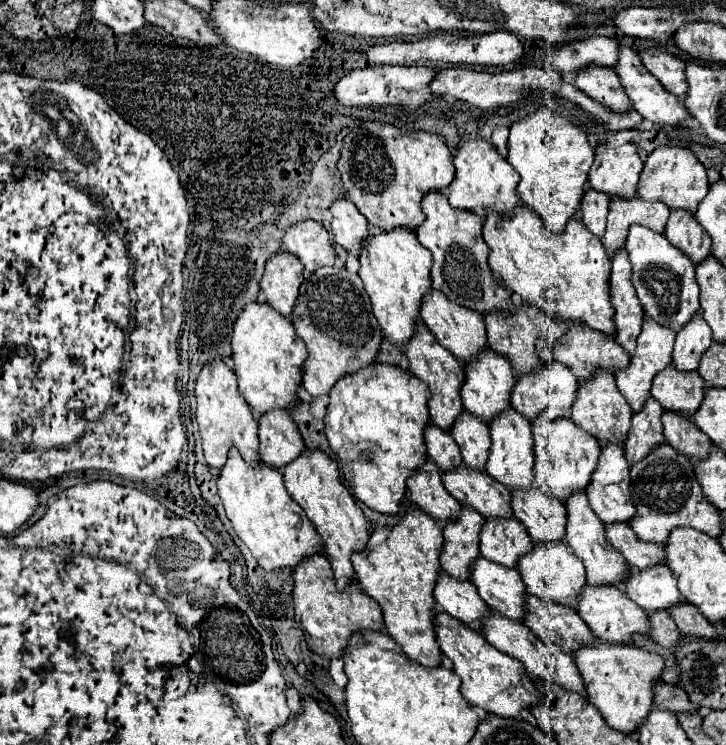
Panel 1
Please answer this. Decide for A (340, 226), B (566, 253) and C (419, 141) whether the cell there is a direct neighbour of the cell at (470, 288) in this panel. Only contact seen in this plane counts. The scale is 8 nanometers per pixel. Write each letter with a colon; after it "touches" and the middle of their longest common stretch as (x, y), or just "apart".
A: apart
B: touches (488, 262)
C: touches (421, 205)

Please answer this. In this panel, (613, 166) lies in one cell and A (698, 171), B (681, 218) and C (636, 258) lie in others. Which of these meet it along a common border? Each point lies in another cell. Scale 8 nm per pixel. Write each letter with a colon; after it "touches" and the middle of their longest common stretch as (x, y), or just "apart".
A: touches (638, 179)
B: apart
C: apart

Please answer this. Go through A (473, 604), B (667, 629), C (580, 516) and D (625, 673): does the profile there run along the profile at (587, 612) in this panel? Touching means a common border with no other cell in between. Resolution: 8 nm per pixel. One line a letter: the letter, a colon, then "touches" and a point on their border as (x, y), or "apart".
A: apart
B: touches (649, 624)
C: touches (601, 584)
D: touches (611, 642)

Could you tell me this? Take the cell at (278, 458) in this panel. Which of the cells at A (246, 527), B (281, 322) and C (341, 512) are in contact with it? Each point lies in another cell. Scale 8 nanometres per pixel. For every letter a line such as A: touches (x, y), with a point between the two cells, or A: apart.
A: touches (270, 464)
B: touches (271, 409)
C: touches (293, 459)

